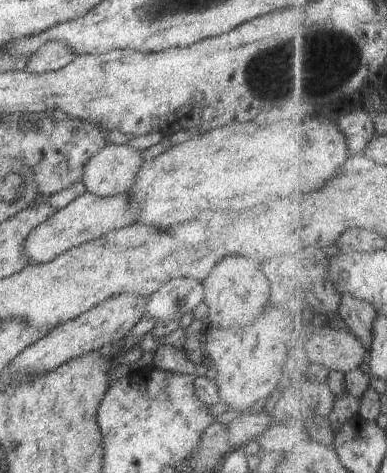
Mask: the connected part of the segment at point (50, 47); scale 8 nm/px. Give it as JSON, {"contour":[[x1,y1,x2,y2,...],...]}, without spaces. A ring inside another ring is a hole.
{"contour":[[50,42,28,59,24,71,31,74,53,72,66,67,76,56,64,44]]}

